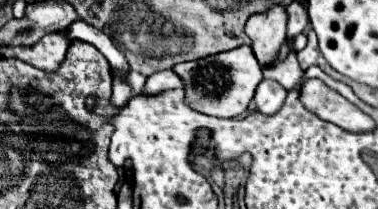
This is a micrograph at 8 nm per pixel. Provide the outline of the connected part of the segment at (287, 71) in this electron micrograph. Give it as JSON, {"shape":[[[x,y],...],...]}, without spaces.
{"shape":[[[293,52],[287,56],[287,60],[277,60],[269,70],[263,68],[263,76],[267,80],[279,82],[285,90],[291,90],[297,84],[297,80],[301,78],[301,74],[303,74],[303,70]]]}

